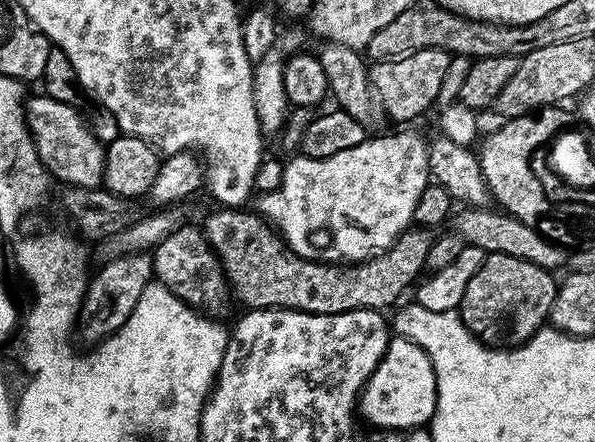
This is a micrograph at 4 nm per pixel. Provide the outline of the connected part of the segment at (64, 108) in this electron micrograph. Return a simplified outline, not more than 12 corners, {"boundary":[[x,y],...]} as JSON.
{"boundary":[[27,98],[38,162],[66,185],[97,188],[106,149],[77,106]]}

